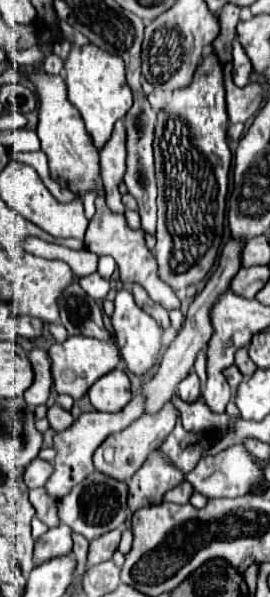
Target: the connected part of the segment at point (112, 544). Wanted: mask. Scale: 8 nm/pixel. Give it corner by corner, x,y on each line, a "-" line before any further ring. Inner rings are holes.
114,529
114,531
110,531
110,533
106,533
106,535
90,541
88,565
96,565
96,563
102,563
102,561
112,559
114,551
118,549
120,535
122,535
122,531
120,531
120,529

